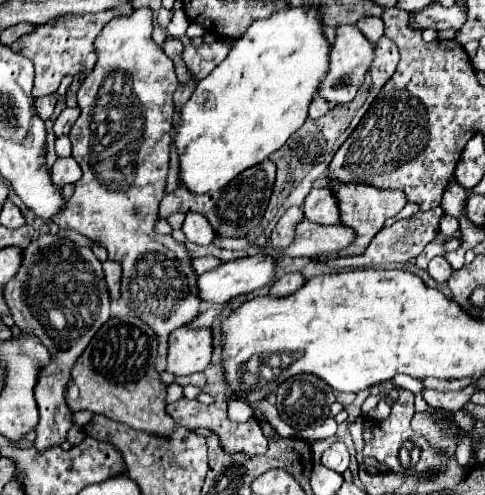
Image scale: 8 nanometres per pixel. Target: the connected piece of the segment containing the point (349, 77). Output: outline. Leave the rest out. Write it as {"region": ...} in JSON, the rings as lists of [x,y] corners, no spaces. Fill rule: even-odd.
{"region":[[[339,26],[335,32],[335,44],[331,46],[327,78],[323,78],[323,82],[319,82],[319,96],[331,104],[351,102],[363,84],[365,72],[369,70],[373,56],[375,56],[373,44],[367,42],[367,38],[355,26]]]}

